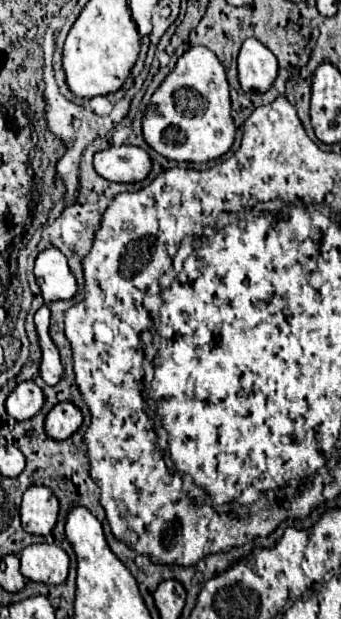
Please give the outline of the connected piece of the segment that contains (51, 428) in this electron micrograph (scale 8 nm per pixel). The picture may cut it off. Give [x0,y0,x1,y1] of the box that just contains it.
[45,402,83,440]

